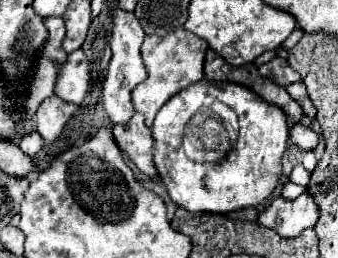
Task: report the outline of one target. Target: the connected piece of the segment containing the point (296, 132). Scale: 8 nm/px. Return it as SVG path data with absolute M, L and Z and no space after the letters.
M295 125L291 129L291 141L303 151L311 151L319 143L319 133L315 133L313 129L309 129L305 125Z

